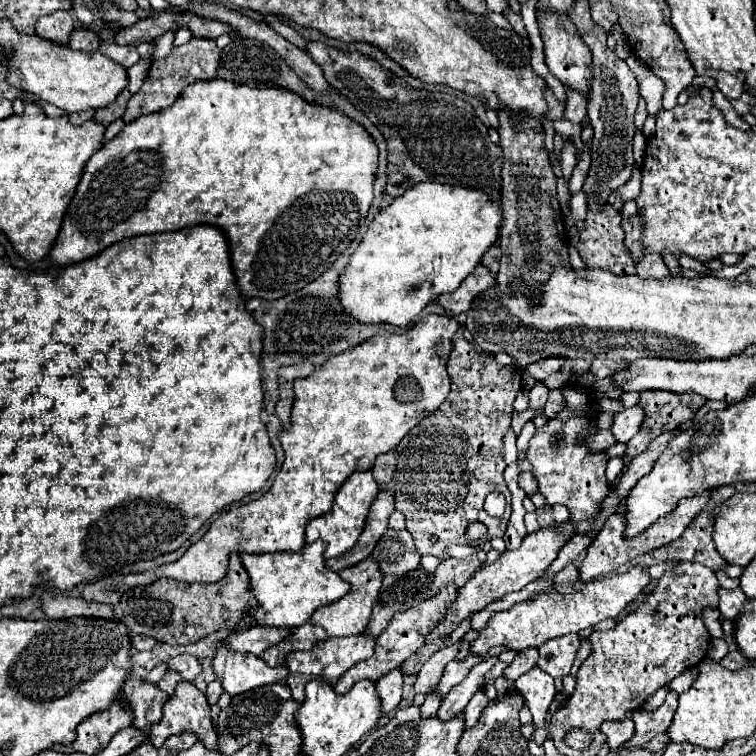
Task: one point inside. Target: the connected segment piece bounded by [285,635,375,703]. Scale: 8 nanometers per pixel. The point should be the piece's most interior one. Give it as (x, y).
(331, 659)

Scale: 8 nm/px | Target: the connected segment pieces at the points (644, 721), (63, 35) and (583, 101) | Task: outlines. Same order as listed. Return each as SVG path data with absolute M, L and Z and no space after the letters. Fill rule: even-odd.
M669 691L665 703L647 713L645 709L639 709L639 711L633 711L633 721L635 721L635 729L637 729L637 737L633 737L631 741L625 743L625 747L643 747L647 741L651 741L655 735L659 733L665 733L667 731L667 725L671 725L671 719L673 719L673 713L677 709L677 693L675 691Z
M55 11L37 21L37 35L57 45L69 45L71 31L73 31L73 17L67 11Z
M567 89L567 119L571 123L581 123L581 119L587 115L587 103L589 99L583 93L573 93L573 89Z

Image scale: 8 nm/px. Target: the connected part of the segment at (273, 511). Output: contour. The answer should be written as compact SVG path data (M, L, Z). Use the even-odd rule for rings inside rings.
M427 315L423 317L419 323L415 323L413 327L409 327L405 333L401 335L395 335L395 333L389 333L389 331L379 331L375 337L371 337L369 341L357 345L355 349L351 351L345 351L345 353L339 353L339 355L333 355L329 357L329 361L325 361L325 365L317 369L305 377L305 379L297 379L295 385L293 385L293 391L295 391L295 399L293 399L293 409L291 409L291 425L283 431L279 431L279 441L281 441L281 447L285 451L285 461L283 461L283 467L281 471L277 473L275 481L273 481L273 487L257 501L253 503L247 503L247 505L241 505L241 507L235 507L235 509L229 509L227 513L221 513L219 519L215 519L209 527L209 531L197 541L193 543L181 559L173 561L173 563L167 563L167 565L161 565L153 571L143 571L143 573L131 573L131 575L125 575L121 579L121 575L111 575L111 577L105 577L105 579L99 579L95 583L87 583L85 585L85 591L83 591L83 599L87 601L95 601L95 603L109 603L109 605L117 605L117 601L121 599L121 595L131 589L131 587L137 587L137 585L151 585L153 581L161 579L161 577L171 577L171 579L177 579L177 581L185 581L185 583L215 583L219 579L225 577L227 569L229 569L229 555L233 551L237 553L275 553L275 551L299 551L303 545L305 545L305 525L309 519L313 517L319 517L319 515L325 515L325 511L331 509L333 505L333 499L335 499L335 493L337 489L343 485L343 481L353 473L353 471L369 471L375 463L375 459L381 455L381 453L387 453L389 449L395 449L395 445L401 441L401 437L405 437L405 433L409 429L413 429L413 425L417 425L421 421L421 417L427 417L429 413L433 413L447 397L449 393L449 375L447 375L447 369L445 369L445 361L449 359L449 349L453 349L453 335L455 331L459 329L459 323L453 319L453 317L447 317L447 315Z

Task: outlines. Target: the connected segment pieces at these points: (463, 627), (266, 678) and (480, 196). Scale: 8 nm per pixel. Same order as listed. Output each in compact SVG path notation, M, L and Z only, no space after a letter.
M470 617L465 619L457 629L455 629L451 634L450 637L448 636L445 641L444 645L446 647L453 645L456 643L466 632L470 630Z
M221 649L221 653L215 655L213 667L229 695L239 695L267 683L279 683L287 677L285 665L269 667L253 653L229 653L229 649Z
M417 183L393 203L383 207L371 221L367 235L351 255L349 265L341 271L337 299L353 321L361 325L389 323L407 327L417 313L441 293L453 293L461 281L479 265L483 253L497 241L501 223L501 205L491 201L483 191L451 187L441 183Z

